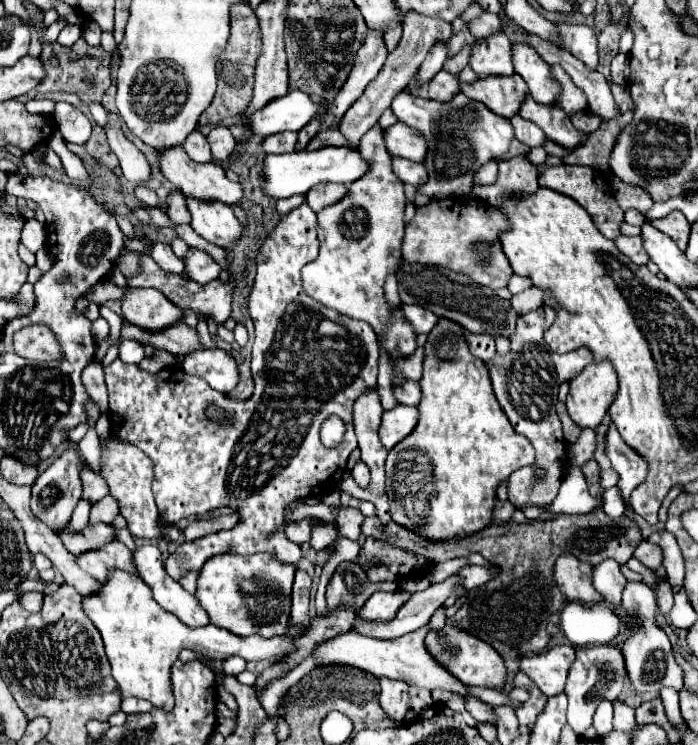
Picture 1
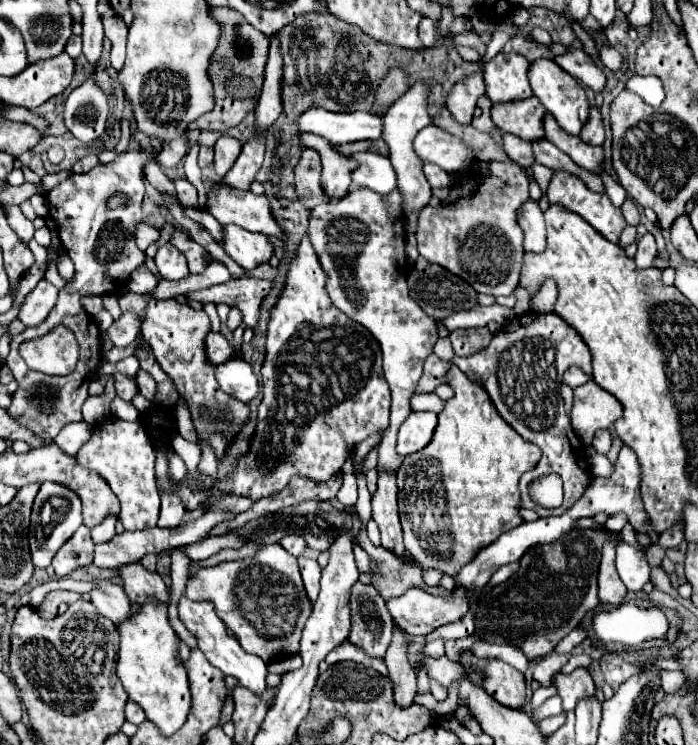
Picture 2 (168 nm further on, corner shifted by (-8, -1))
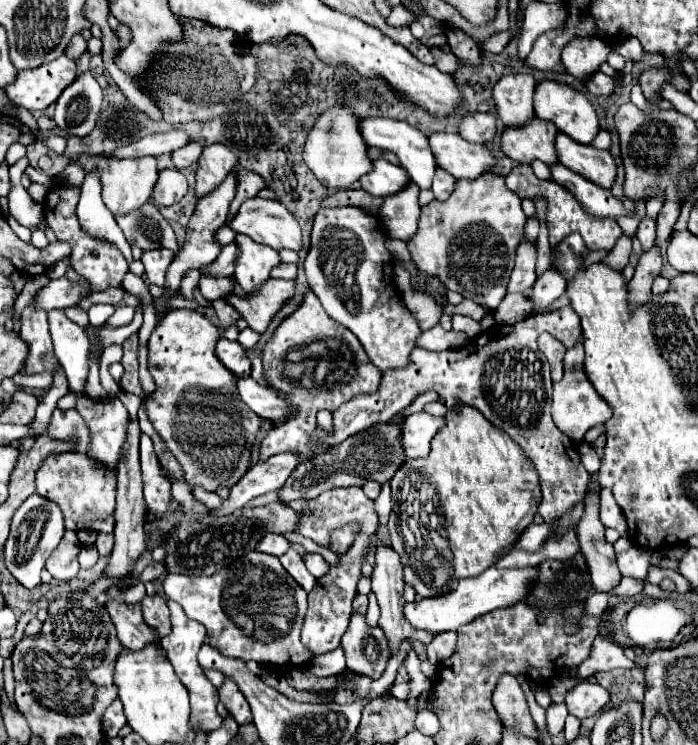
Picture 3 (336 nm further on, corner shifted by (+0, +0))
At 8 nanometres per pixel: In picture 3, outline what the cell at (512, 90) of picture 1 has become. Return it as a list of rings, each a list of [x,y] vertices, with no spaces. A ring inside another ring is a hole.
[[[532,118],[526,126],[520,128],[504,128],[502,132],[502,152],[516,160],[518,164],[530,166],[534,160],[542,160],[552,166],[558,160],[556,156],[556,136],[558,130],[552,122],[544,122],[540,118]]]

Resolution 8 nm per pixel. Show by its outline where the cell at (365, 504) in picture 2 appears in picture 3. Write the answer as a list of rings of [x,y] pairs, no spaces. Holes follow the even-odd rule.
[[[372,592],[368,594],[368,600],[370,600],[370,606],[368,606],[368,614],[366,614],[366,622],[370,628],[376,628],[378,626],[378,618],[380,618],[380,610],[378,610],[378,604],[376,604],[376,596],[372,596]]]

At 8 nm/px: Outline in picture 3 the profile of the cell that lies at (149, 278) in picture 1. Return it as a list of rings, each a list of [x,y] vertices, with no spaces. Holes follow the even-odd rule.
[[[270,278],[260,292],[250,294],[246,300],[232,294],[226,300],[240,312],[254,332],[266,332],[272,318],[282,310],[282,306],[296,294],[294,280]]]

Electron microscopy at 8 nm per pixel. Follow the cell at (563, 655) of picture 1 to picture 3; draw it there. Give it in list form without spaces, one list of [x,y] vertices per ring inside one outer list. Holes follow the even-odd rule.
[[[582,682],[566,694],[566,706],[568,706],[570,714],[584,720],[584,718],[594,716],[598,710],[610,708],[612,706],[610,696],[612,694],[606,688],[602,688],[600,684]]]

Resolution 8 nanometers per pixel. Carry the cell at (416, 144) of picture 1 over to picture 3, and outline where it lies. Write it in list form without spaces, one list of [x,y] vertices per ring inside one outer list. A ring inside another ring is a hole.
[[[430,134],[430,146],[440,168],[458,180],[476,180],[486,172],[496,172],[496,156],[486,146],[472,144],[460,134]]]

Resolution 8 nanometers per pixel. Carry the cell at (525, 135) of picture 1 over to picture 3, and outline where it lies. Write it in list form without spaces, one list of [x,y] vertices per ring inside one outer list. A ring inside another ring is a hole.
[[[554,164],[550,166],[552,170],[552,178],[564,186],[568,192],[572,192],[572,196],[582,204],[584,212],[588,212],[594,218],[620,218],[620,216],[628,216],[626,208],[622,206],[622,202],[612,196],[610,190],[604,190],[596,184],[592,184],[590,180],[584,180],[582,176],[578,176],[576,172],[564,168],[562,164]]]

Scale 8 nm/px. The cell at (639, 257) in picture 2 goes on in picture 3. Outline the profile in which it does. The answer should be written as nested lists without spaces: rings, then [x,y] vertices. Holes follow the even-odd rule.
[[[644,218],[638,226],[638,236],[636,236],[642,244],[642,250],[650,250],[654,246],[656,240],[656,218]]]

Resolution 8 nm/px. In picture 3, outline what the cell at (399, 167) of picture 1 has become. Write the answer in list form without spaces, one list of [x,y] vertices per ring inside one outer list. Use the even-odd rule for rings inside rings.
[[[438,168],[436,176],[434,176],[434,184],[432,184],[436,200],[448,200],[448,196],[454,192],[454,186],[456,186],[456,178],[452,174],[444,172],[442,168]]]

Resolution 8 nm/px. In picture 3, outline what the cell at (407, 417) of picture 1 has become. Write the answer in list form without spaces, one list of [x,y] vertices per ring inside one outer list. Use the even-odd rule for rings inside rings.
[[[428,412],[412,414],[402,424],[402,444],[406,458],[424,458],[430,452],[430,442],[438,428],[444,428],[444,418],[436,418]]]

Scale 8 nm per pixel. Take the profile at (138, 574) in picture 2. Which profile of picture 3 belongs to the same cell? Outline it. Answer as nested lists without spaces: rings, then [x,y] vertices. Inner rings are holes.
[[[160,594],[154,596],[154,598],[146,596],[146,598],[142,600],[142,608],[144,608],[144,622],[146,622],[150,628],[154,628],[160,638],[168,636],[168,630],[172,628],[172,624],[170,624],[166,600],[164,600]]]

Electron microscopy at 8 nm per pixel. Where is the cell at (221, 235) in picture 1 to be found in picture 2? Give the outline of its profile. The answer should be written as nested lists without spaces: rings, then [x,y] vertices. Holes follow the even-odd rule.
[[[224,225],[224,251],[242,267],[254,269],[260,263],[268,263],[272,257],[272,245],[262,233],[248,233],[238,225]]]

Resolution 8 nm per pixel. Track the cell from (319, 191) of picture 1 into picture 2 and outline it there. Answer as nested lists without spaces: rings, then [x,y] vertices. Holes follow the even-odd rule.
[[[302,133],[300,143],[306,147],[316,147],[316,151],[322,155],[322,189],[332,199],[342,199],[348,193],[350,187],[350,171],[354,169],[354,163],[348,161],[344,155],[336,153],[332,149],[332,143],[311,133]]]

